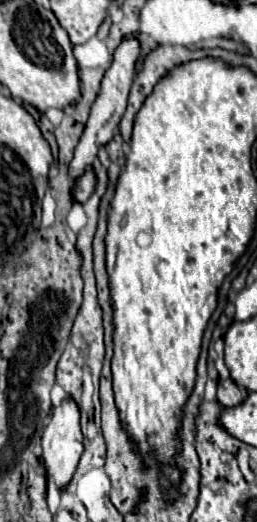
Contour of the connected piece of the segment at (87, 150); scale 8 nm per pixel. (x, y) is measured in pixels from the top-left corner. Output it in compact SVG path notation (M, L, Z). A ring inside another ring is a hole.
M129 34L121 40L121 44L117 46L115 54L113 54L113 64L109 66L109 70L105 72L103 76L103 82L101 82L101 92L91 108L91 116L89 116L89 122L87 122L87 128L81 136L81 142L75 150L75 158L71 162L71 176L77 178L85 172L85 168L91 166L91 162L97 158L101 146L105 146L111 138L113 138L113 132L117 130L115 124L119 124L119 116L123 116L123 108L127 104L127 96L129 96L129 88L131 88L131 82L133 82L133 76L135 76L135 66L141 58L141 42L137 40L137 34Z

